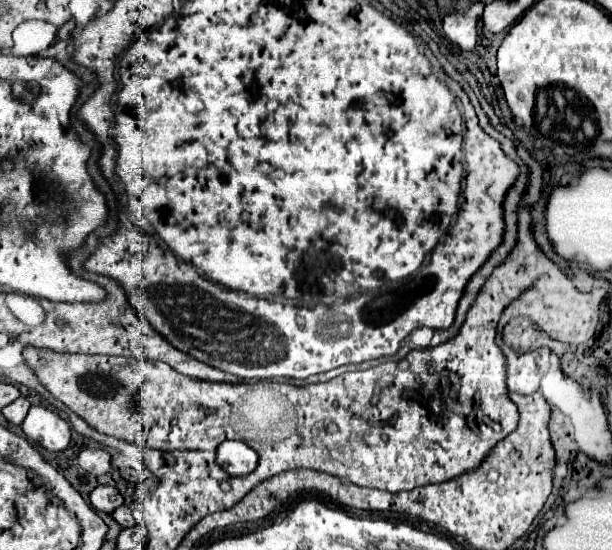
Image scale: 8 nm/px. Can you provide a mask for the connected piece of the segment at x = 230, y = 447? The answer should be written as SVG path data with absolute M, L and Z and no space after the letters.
M224 440L216 450L216 462L232 476L246 476L258 464L258 454L238 440Z

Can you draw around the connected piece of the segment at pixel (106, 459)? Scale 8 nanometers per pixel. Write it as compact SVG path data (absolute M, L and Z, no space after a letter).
M86 448L78 454L76 460L86 472L94 476L110 472L110 454L104 448Z

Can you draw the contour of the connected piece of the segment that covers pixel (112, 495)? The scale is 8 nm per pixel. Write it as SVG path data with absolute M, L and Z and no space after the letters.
M96 486L90 492L90 502L92 502L92 506L96 510L106 512L106 514L112 514L124 500L122 500L120 492L114 486Z

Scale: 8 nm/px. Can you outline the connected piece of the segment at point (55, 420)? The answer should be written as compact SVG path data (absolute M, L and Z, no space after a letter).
M30 406L30 412L22 422L22 430L34 444L52 452L66 450L72 436L70 424L42 406Z

